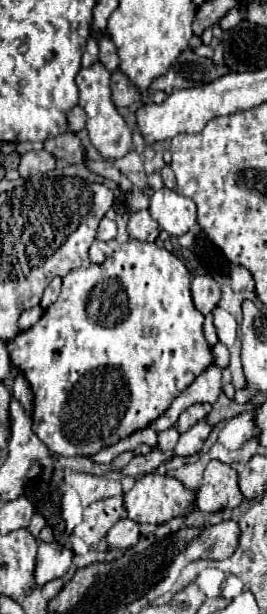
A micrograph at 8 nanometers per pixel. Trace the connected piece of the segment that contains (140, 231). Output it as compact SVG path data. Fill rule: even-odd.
M139 210L129 218L127 232L129 232L129 238L141 240L141 242L155 242L155 238L159 236L159 224L151 218L149 210Z

